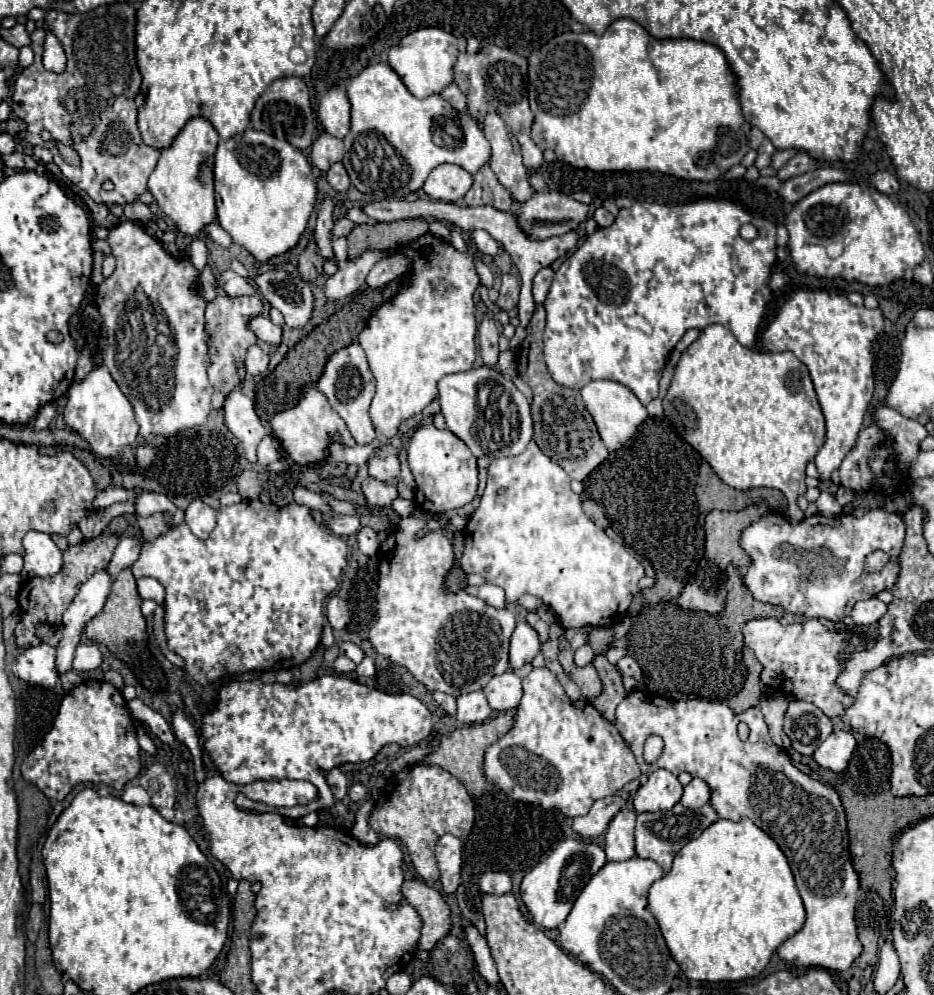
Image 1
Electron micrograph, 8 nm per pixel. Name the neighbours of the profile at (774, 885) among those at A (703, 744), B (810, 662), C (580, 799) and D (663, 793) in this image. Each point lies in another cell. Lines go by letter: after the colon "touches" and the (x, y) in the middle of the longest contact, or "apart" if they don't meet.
A: touches (787, 863)
B: apart
C: apart
D: apart

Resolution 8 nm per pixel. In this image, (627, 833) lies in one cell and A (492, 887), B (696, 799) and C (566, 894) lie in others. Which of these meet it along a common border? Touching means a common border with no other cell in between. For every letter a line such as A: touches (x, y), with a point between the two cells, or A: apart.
A: apart
B: apart
C: touches (605, 853)

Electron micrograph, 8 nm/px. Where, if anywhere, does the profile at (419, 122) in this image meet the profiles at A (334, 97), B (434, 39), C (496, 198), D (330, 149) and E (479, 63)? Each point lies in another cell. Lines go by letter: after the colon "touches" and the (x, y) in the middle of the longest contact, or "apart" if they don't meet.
A: touches (350, 112)
B: touches (406, 85)
C: touches (480, 167)
D: touches (343, 149)
E: touches (473, 117)

